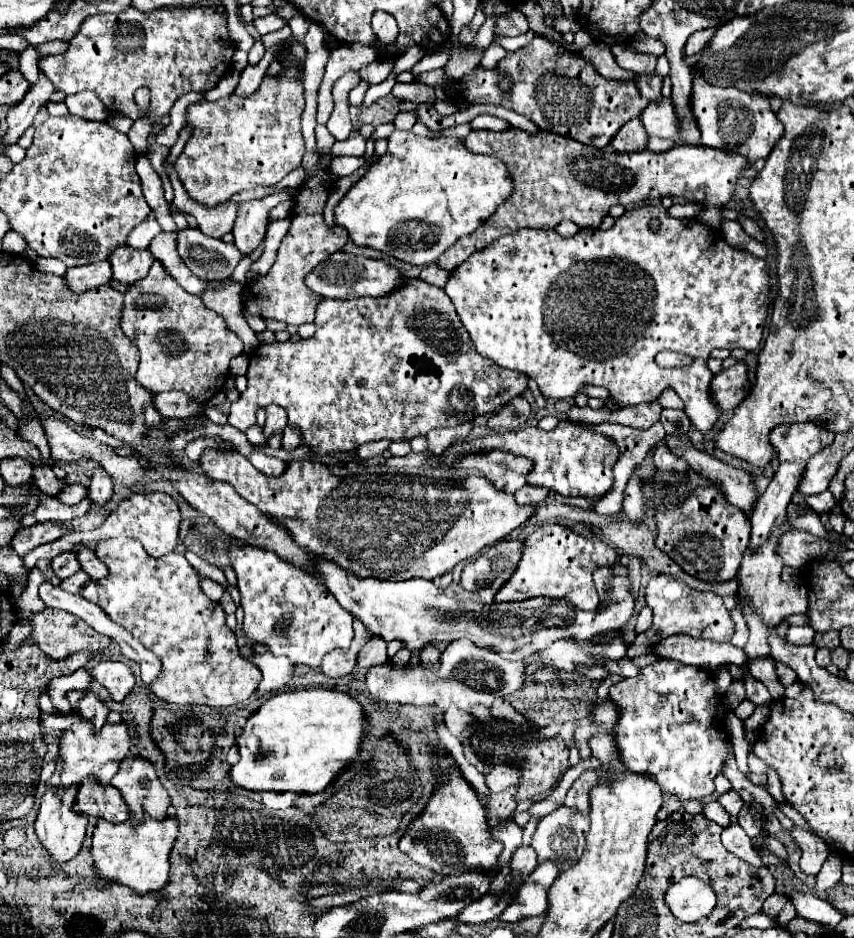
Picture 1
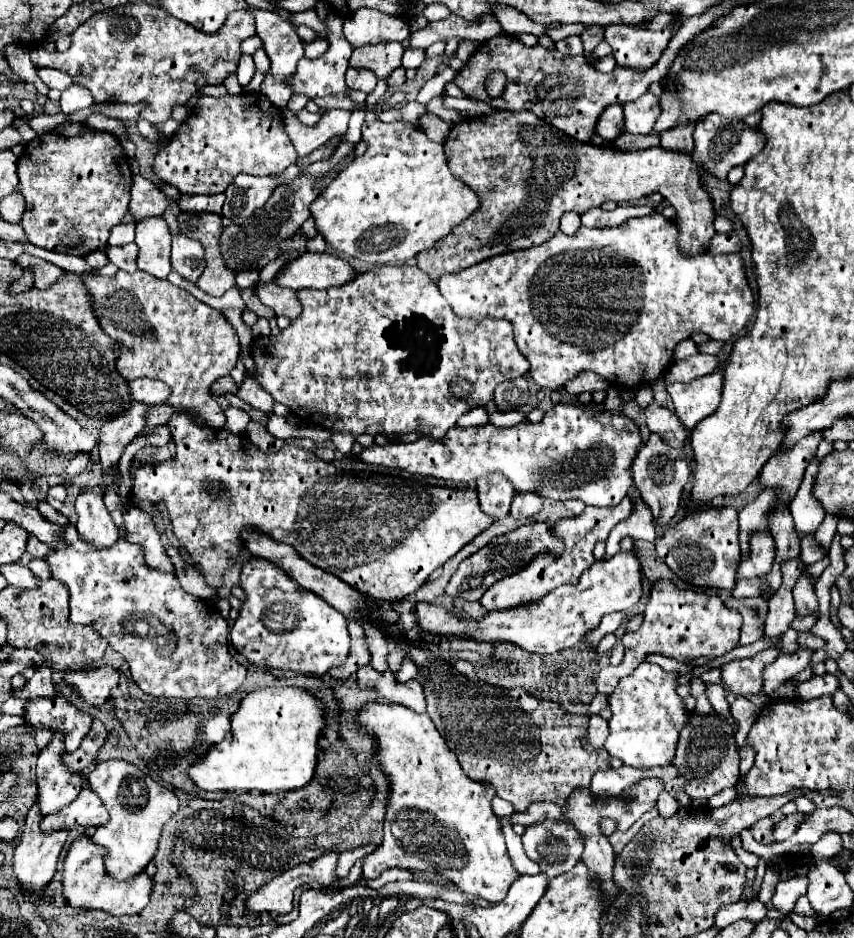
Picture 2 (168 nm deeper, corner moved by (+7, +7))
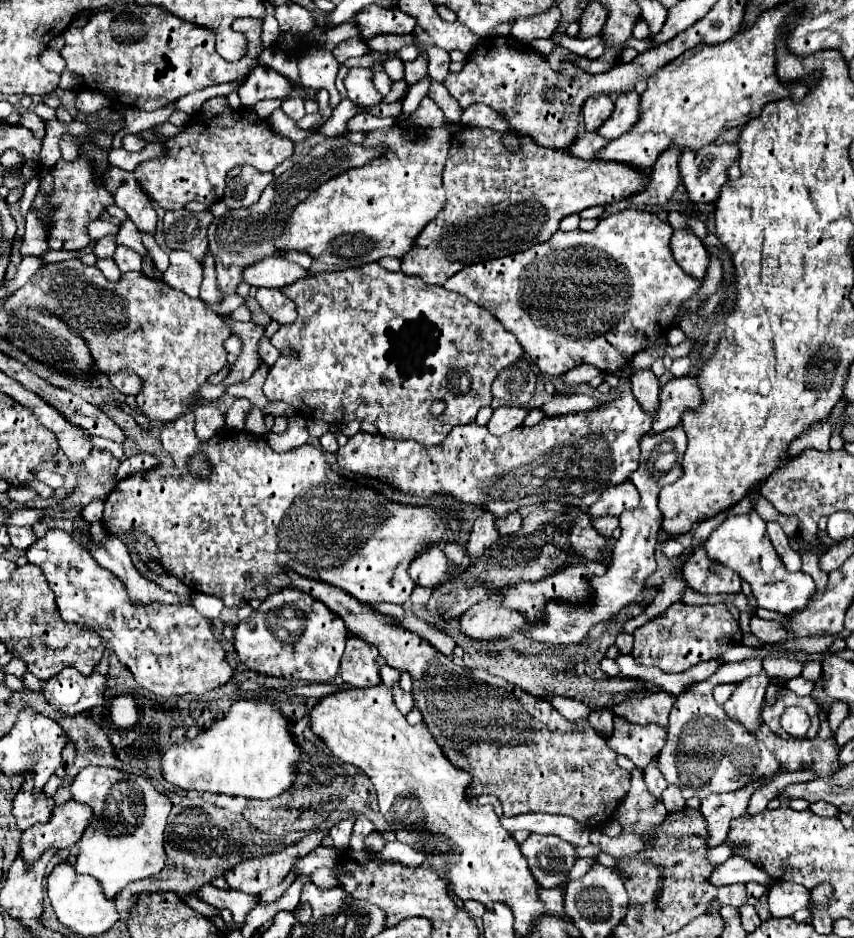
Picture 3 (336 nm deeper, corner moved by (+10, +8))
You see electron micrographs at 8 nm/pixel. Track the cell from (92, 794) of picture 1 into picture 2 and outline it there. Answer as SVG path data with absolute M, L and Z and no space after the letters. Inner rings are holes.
M85 787L79 797L67 805L67 809L63 809L63 813L55 815L55 817L43 817L43 821L39 823L43 833L53 833L53 831L61 831L61 829L75 829L75 827L99 827L107 821L107 809L101 805L99 797L95 797L95 793L91 793L89 787Z

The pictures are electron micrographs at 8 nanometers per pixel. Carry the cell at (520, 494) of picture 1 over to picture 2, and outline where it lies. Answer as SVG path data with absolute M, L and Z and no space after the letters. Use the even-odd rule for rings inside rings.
M523 493L523 495L515 495L513 503L511 503L511 517L513 519L521 519L521 517L533 517L541 511L543 499L535 493Z

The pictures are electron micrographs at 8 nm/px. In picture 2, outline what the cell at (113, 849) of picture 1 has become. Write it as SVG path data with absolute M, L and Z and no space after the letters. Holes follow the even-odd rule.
M79 837L67 851L61 881L67 905L71 905L73 909L99 909L115 917L139 913L149 903L149 895L153 889L153 881L145 871L141 873L141 877L135 877L135 881L127 883L119 883L113 877L107 877L103 869L103 849L95 849L89 837Z

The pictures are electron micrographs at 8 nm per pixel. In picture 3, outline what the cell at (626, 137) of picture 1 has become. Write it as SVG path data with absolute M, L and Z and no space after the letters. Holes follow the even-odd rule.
M598 94L598 96L592 96L590 100L586 100L586 104L582 108L586 130L596 132L608 120L608 116L612 112L614 112L614 100L606 94Z

